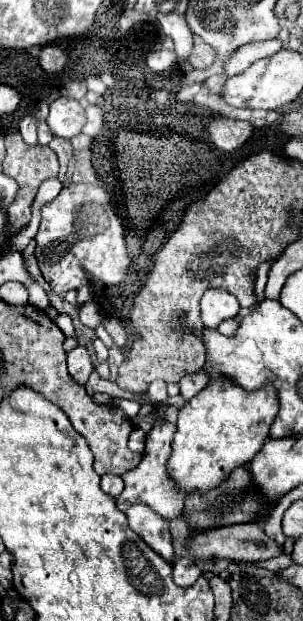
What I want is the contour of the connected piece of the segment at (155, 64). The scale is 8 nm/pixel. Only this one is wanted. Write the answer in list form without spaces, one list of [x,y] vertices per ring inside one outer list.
[[[170,40],[164,42],[161,49],[148,55],[146,63],[148,63],[148,67],[150,67],[152,71],[156,71],[156,73],[162,73],[162,71],[166,71],[168,67],[174,67],[174,65],[178,63],[178,59],[176,59],[176,53],[174,53],[173,43]]]

